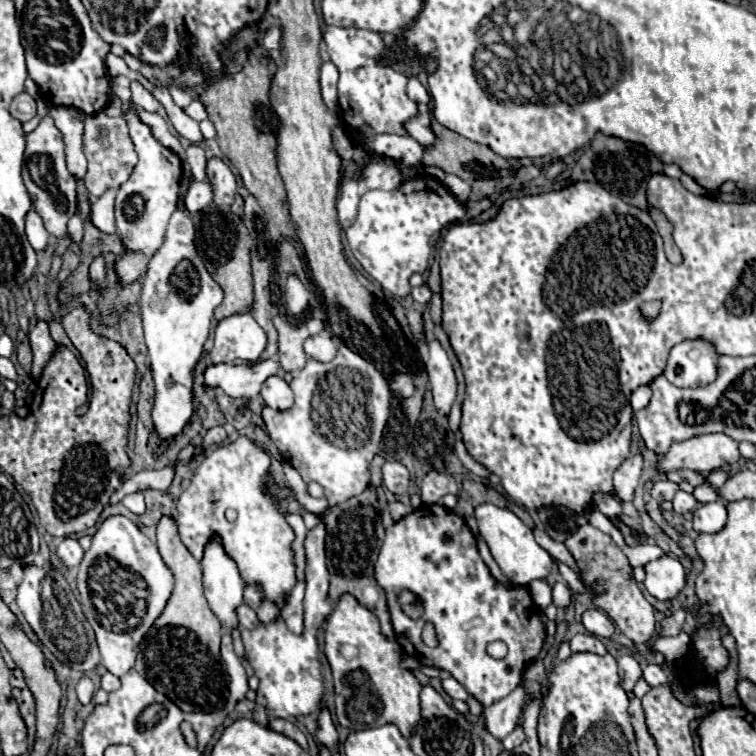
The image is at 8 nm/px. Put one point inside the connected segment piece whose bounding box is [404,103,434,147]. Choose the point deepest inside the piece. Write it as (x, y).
(419, 127)

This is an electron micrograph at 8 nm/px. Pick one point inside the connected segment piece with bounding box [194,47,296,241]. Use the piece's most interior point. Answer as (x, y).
(238, 105)

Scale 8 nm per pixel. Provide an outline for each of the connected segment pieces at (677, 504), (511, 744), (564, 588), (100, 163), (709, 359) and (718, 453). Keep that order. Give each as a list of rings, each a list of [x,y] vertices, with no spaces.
[[[678,491],[672,499],[672,505],[674,505],[674,511],[680,513],[680,515],[686,515],[690,511],[694,511],[698,507],[698,501],[690,495],[690,493],[684,493],[684,491]]]
[[[516,727],[502,743],[504,743],[504,749],[506,749],[506,751],[512,751],[512,749],[516,749],[522,741],[524,741],[524,731],[522,731],[520,727]]]
[[[556,583],[554,589],[552,589],[552,597],[554,597],[554,605],[558,609],[566,609],[572,601],[572,593],[570,593],[570,587],[566,583]]]
[[[98,113],[86,117],[84,125],[84,155],[88,159],[88,173],[84,177],[84,183],[90,195],[100,197],[104,191],[118,189],[124,181],[128,181],[138,161],[138,153],[128,135],[128,125],[122,117],[108,117],[106,113]]]
[[[702,339],[682,341],[672,347],[664,377],[676,387],[708,385],[716,377],[718,353]]]
[[[712,433],[674,443],[668,453],[664,453],[656,461],[656,469],[662,475],[680,469],[692,469],[702,475],[708,475],[710,471],[722,469],[738,459],[738,443],[728,435]]]

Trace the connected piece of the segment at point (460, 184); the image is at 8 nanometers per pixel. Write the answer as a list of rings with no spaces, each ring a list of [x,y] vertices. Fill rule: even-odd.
[[[448,175],[448,177],[444,179],[444,185],[446,185],[462,203],[468,201],[468,197],[470,197],[470,183],[458,179],[456,175]]]

